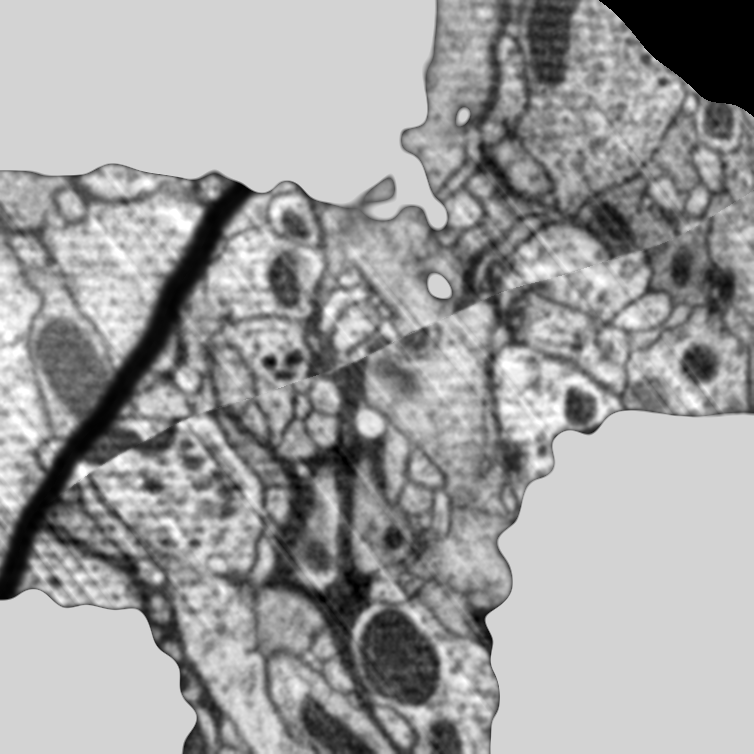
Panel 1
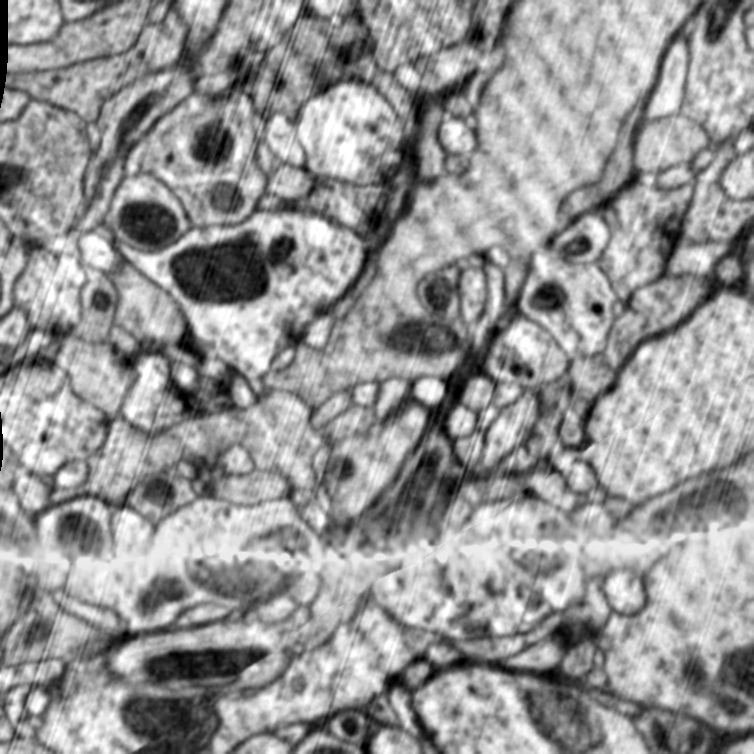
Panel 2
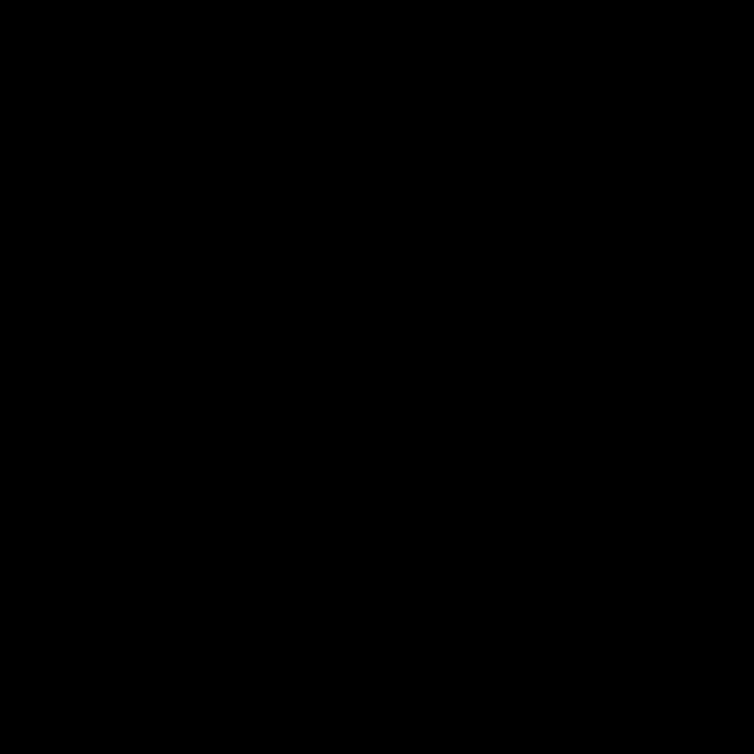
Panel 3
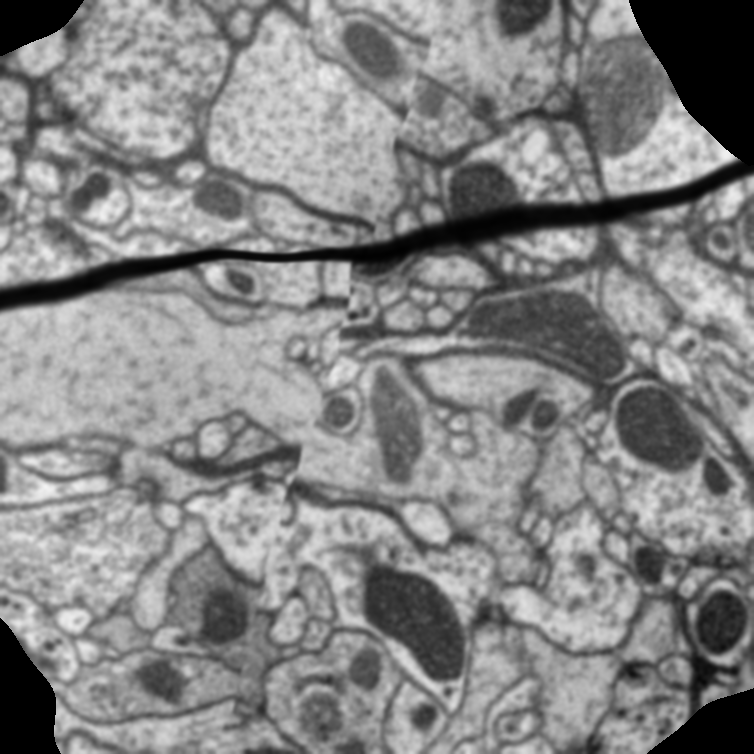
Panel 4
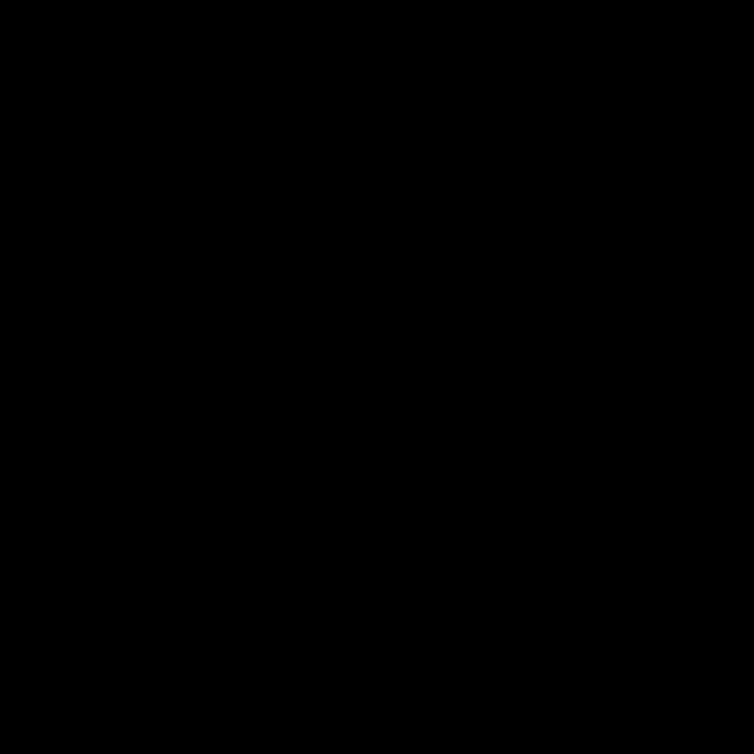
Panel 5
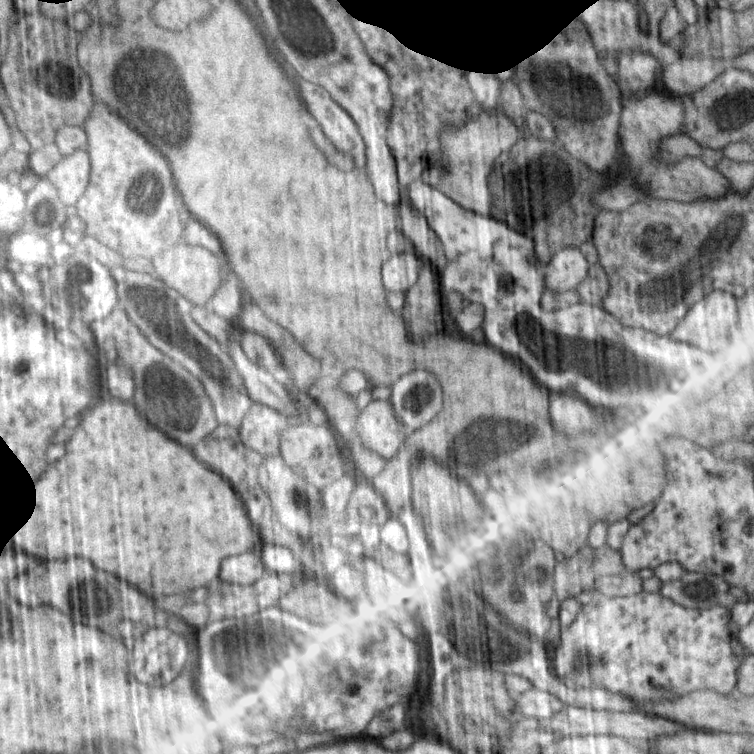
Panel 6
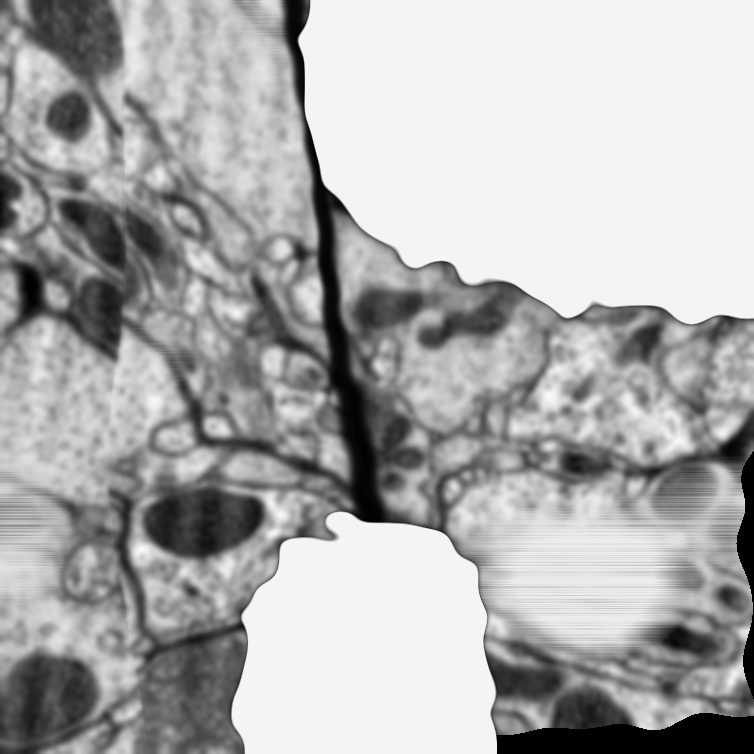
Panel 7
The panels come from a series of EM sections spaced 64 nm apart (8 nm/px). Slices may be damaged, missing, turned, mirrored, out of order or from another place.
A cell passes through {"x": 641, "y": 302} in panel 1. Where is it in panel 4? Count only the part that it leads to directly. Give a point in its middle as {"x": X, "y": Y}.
{"x": 286, "y": 628}

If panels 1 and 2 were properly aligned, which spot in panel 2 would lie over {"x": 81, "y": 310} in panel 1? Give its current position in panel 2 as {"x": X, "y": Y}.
{"x": 726, "y": 466}

